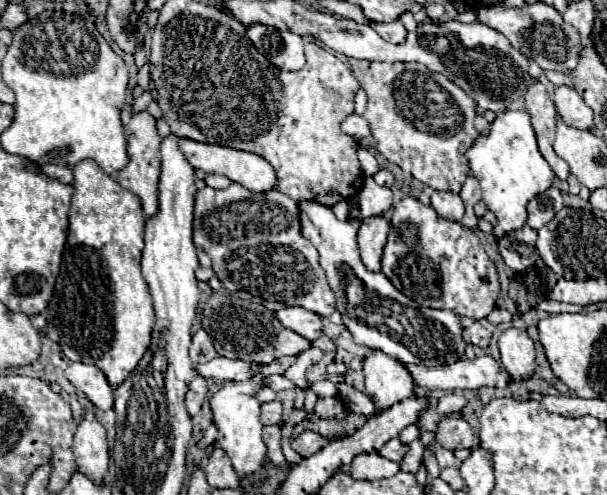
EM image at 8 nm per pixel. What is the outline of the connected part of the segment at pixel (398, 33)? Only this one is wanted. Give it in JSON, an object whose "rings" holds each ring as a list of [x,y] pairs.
{"rings":[[[399,19],[389,21],[389,23],[375,23],[373,21],[371,27],[389,43],[403,43],[405,35],[407,35],[407,29],[403,27],[403,23]]]}

